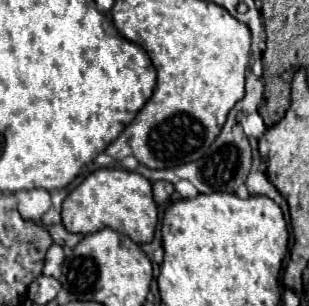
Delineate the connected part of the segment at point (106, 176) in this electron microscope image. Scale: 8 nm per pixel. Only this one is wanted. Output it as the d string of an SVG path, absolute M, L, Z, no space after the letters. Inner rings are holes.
M98 169L90 173L64 201L62 205L62 225L70 233L96 233L110 227L118 233L128 235L138 245L150 243L154 239L154 229L158 223L158 207L152 195L152 183L134 171L124 169Z

